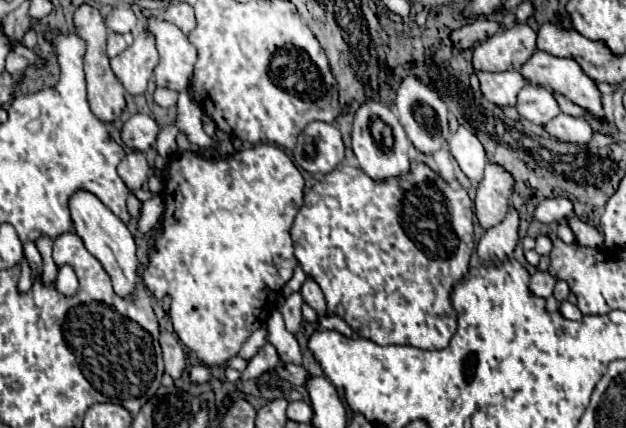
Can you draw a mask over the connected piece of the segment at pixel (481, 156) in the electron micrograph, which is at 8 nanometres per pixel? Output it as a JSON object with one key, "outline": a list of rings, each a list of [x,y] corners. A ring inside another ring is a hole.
{"outline":[[[460,127],[448,141],[450,145],[450,151],[454,155],[454,159],[458,161],[460,169],[464,171],[464,175],[470,179],[470,181],[476,181],[480,183],[482,181],[482,173],[484,173],[484,167],[488,163],[488,157],[486,157],[486,151],[482,147],[482,143],[478,141],[478,137]]]}

